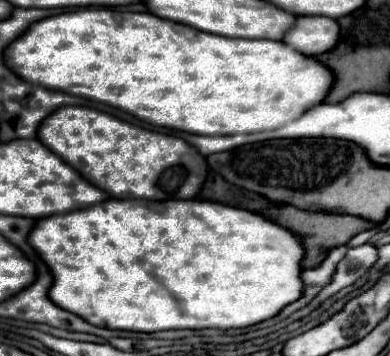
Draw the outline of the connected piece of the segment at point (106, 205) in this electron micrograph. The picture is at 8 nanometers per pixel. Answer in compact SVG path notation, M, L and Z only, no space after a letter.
M105 199L99 205L91 205L81 211L71 211L55 217L43 217L31 229L27 243L39 253L39 257L47 263L53 285L49 289L51 301L55 301L61 309L67 309L87 323L107 329L231 329L231 327L249 327L261 323L273 315L277 315L285 305L299 299L303 293L301 273L301 259L303 259L303 245L295 233L289 229L257 215L247 209L229 207L215 201L199 201L199 199L167 199L167 201L135 201L135 199Z

